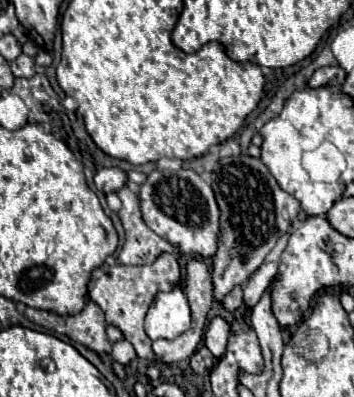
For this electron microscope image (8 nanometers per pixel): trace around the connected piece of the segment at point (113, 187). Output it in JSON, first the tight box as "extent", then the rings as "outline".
{"extent":[95,167,127,193],"outline":[[[103,167],[95,173],[95,185],[99,191],[115,193],[127,183],[127,175],[119,167]]]}

